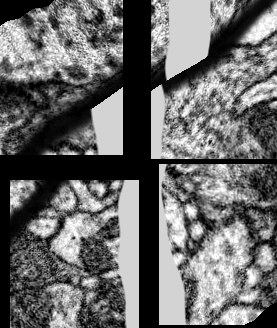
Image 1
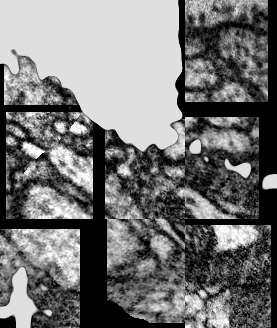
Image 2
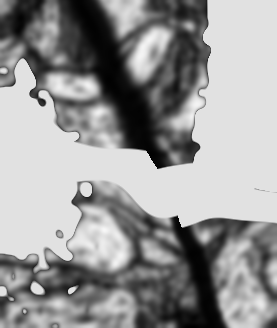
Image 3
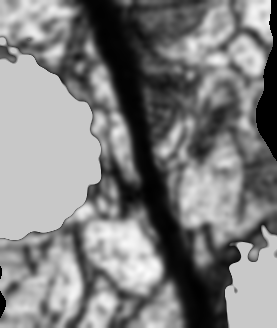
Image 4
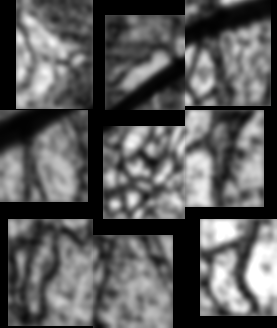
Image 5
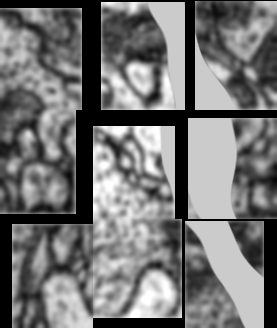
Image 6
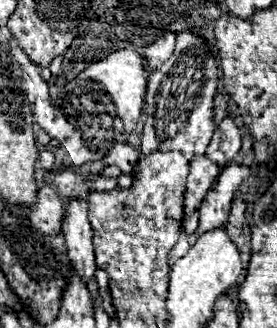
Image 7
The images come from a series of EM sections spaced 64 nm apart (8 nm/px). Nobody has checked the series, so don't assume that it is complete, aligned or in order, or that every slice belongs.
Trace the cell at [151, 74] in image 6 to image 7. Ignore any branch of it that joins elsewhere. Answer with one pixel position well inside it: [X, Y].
[159, 53]

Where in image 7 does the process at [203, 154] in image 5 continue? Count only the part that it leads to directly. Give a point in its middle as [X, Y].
[212, 267]

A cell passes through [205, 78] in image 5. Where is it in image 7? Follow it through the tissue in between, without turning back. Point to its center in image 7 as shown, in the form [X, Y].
[224, 145]

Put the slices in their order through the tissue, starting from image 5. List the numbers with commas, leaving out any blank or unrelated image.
5, 2, 4, 7, 3, 1, 6

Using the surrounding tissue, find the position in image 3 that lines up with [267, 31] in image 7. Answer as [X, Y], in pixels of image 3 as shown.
[253, 299]

